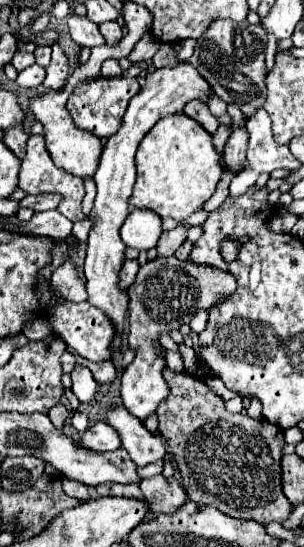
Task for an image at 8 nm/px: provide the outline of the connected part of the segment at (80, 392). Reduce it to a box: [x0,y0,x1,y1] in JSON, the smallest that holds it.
[71,365,97,403]

